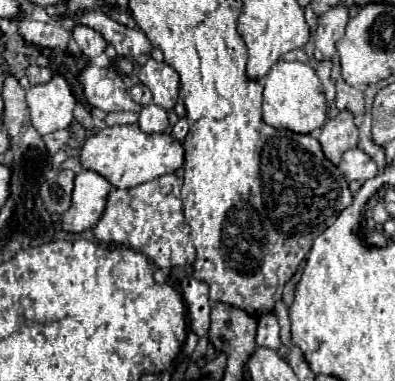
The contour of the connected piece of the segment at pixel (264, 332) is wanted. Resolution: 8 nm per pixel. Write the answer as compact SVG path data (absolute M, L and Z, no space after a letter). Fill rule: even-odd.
M270 312L266 316L262 316L258 320L258 332L256 332L256 344L258 346L266 346L272 350L278 350L282 346L280 342L280 328L278 328L278 320L276 316Z

